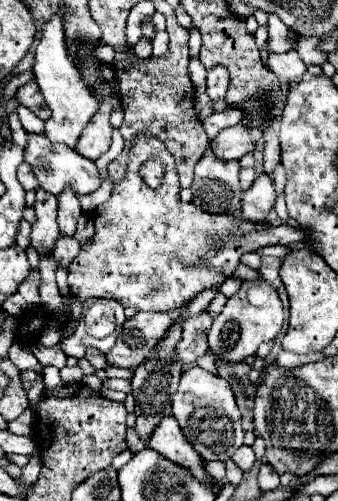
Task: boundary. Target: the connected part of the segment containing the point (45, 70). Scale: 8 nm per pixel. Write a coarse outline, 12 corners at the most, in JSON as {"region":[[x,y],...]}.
{"region":[[62,20],[42,26],[34,74],[52,116],[50,142],[70,148],[98,100],[66,54]]}

